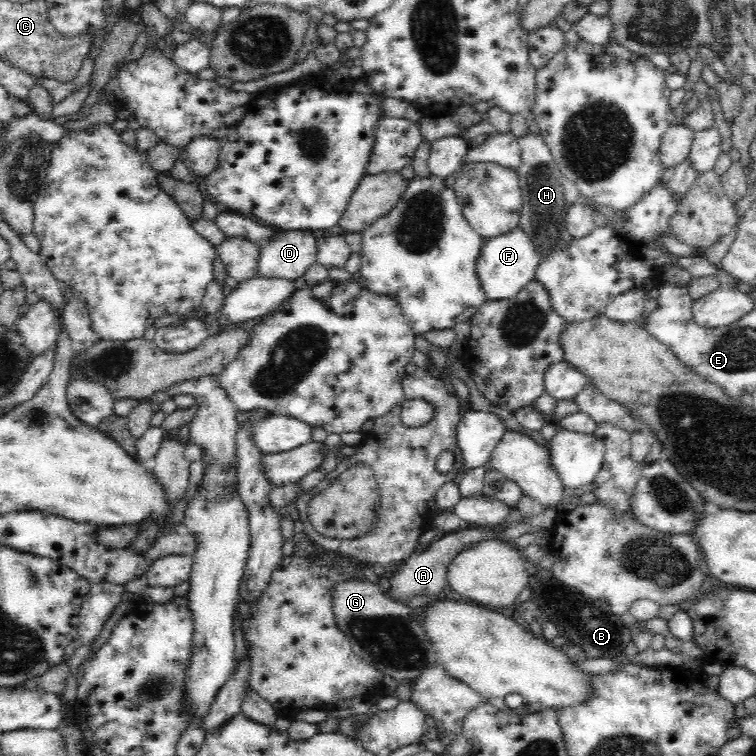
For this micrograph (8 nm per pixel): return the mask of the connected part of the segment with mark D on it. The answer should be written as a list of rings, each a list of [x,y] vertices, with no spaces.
[[[283,231],[257,246],[255,278],[294,281],[316,263],[317,239],[312,231]]]

